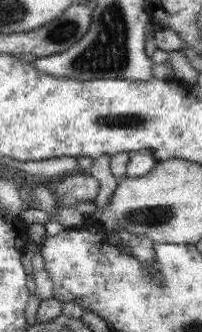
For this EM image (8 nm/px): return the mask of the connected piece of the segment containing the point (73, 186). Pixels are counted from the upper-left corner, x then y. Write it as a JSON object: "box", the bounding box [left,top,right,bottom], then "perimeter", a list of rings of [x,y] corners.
{"box":[55,174,99,207],"perimeter":[[[89,174],[70,175],[56,185],[55,197],[65,207],[81,202],[88,207],[96,199],[99,187],[98,180]]]}

